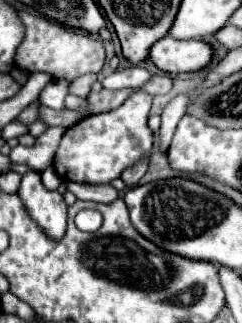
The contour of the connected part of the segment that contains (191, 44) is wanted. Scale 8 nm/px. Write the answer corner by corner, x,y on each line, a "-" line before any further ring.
167,35
161,41
157,41
157,45
153,45
149,55
151,61
161,71
187,73
187,71
205,69
213,59
215,49
205,41
197,41
197,39
181,41

